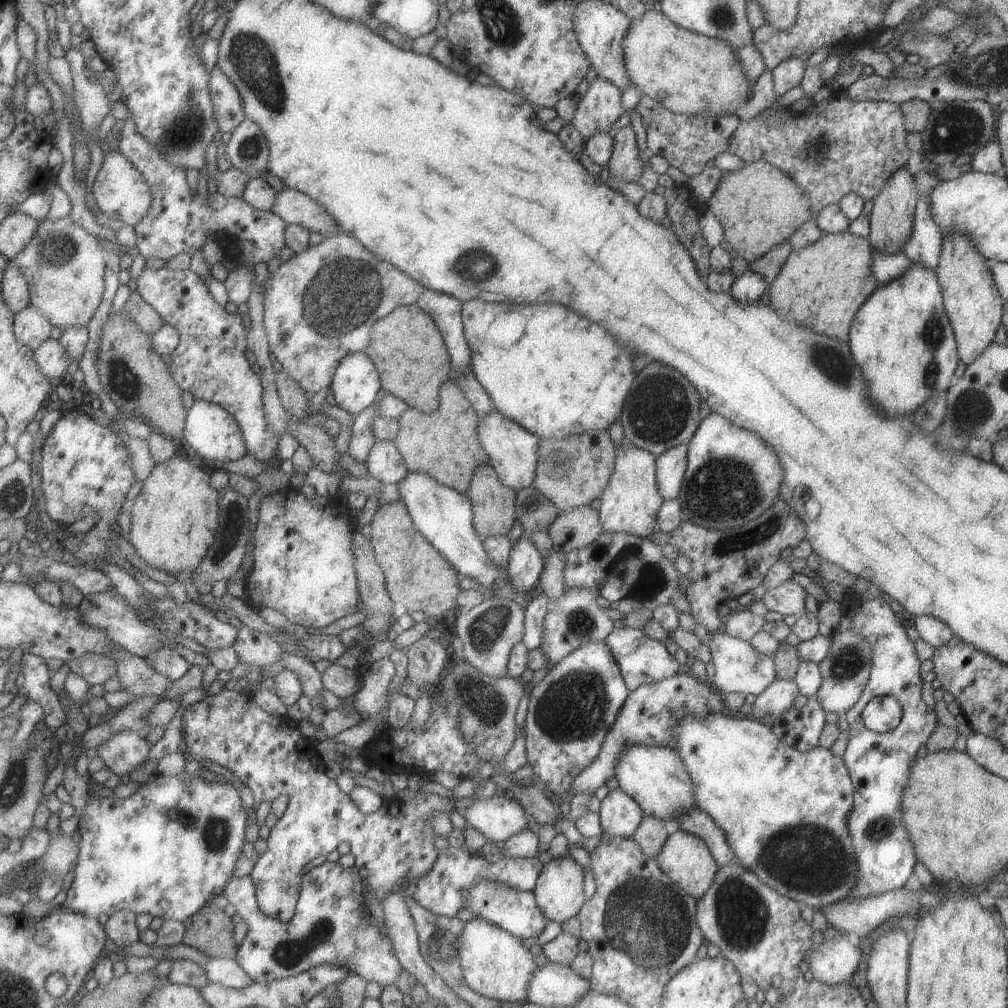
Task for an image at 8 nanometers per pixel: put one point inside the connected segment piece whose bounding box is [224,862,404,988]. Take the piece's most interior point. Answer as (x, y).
(331, 925)

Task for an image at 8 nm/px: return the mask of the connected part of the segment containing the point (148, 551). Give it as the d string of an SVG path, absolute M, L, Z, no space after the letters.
M173 456L171 459L165 460L163 463L156 463L151 474L144 480L143 488L140 495L130 506L130 543L137 551L138 555L151 567L161 569L165 572L173 572L180 574L181 578L189 578L189 576L203 563L208 556L209 550L216 540L217 530L220 528L220 495L219 491L211 486L211 471L199 464L195 459L181 458L181 456Z

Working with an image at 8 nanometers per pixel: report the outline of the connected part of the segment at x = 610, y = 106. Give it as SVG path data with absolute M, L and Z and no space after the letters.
M593 78L583 92L575 116L569 122L565 120L563 126L571 124L581 132L585 140L595 132L608 133L610 126L621 116L623 108L619 104L619 89L603 78Z

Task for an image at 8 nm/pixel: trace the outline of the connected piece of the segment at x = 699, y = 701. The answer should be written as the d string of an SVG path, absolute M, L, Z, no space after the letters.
M682 668L674 676L642 685L636 691L629 690L628 697L617 715L616 721L608 735L605 736L600 755L585 768L573 782L571 793L583 792L593 795L607 778L614 777L614 765L623 745L640 743L641 745L668 747L674 750L672 726L683 715L691 713L695 717L704 717L707 711L706 698L713 691L712 686L697 680L686 668Z

